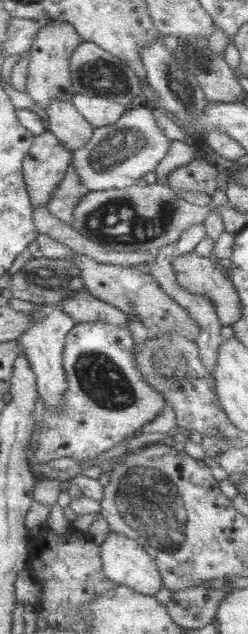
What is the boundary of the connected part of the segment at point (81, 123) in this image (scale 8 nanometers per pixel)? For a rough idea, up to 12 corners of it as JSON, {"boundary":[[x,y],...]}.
{"boundary":[[52,101],[47,130],[70,153],[93,127],[68,101]]}

